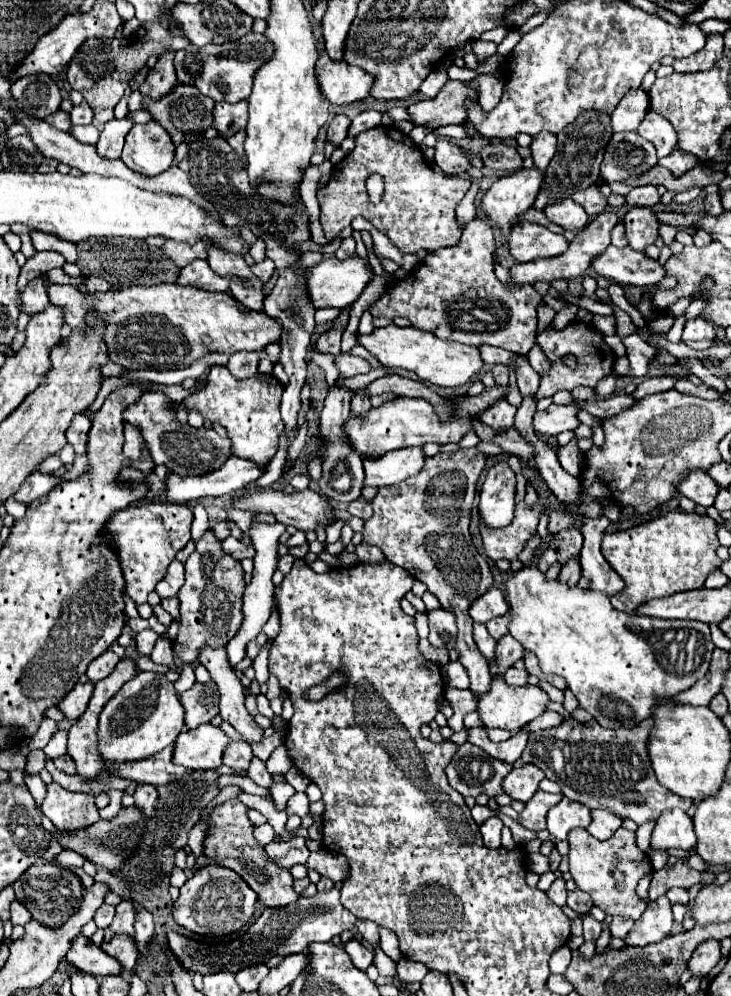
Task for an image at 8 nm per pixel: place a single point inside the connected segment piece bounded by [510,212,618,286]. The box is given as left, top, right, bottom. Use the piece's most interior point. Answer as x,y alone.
590,242

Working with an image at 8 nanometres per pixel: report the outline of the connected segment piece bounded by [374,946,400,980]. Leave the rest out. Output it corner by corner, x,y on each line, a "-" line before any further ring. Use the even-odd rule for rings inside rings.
380,946
374,950
374,954
376,954
376,956
374,956
374,964
376,964
380,976
390,978
390,980
400,980
400,978
398,978
398,972
396,972
396,962
394,962
392,958
388,958
388,956
382,952

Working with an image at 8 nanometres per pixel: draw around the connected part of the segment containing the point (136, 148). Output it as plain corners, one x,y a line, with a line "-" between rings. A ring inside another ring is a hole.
158,122
136,124
126,136
122,160
130,170
144,176
164,172
172,166
174,160
172,138

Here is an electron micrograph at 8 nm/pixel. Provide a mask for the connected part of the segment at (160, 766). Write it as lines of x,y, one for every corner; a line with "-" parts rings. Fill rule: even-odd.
171,744
158,752
156,756
144,758
144,760
134,760
134,762
124,762
124,764
114,764
110,768
112,776
132,780
136,784
166,784
172,780
178,780
188,774
186,768
178,768
172,762
174,744

